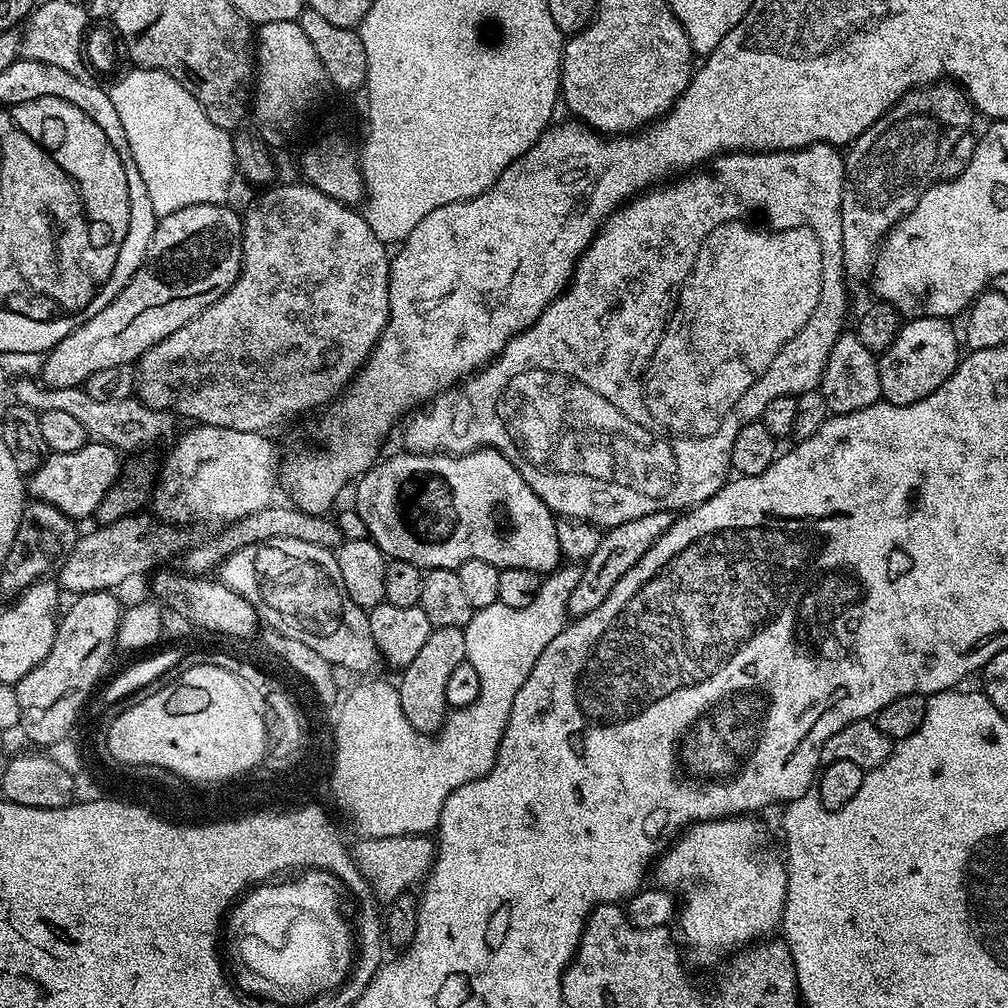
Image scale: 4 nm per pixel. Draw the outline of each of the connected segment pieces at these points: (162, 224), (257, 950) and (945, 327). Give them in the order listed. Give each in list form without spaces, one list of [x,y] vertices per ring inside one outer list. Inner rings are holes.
[[[227,203],[191,204],[159,217],[142,266],[138,266],[138,270],[130,278],[128,285],[117,294],[114,302],[110,302],[106,310],[94,314],[94,318],[82,322],[73,332],[66,334],[66,338],[62,338],[62,342],[54,345],[43,357],[43,383],[49,388],[78,388],[87,382],[90,374],[98,370],[131,365],[139,361],[146,350],[162,342],[162,338],[174,334],[174,330],[186,326],[186,322],[190,322],[198,314],[202,314],[202,310],[222,298],[222,294],[226,294],[226,290],[230,290],[230,286],[234,286],[234,282],[240,277],[244,237],[241,213],[228,207]]]
[[[318,874],[301,883],[273,888],[262,884],[251,889],[229,911],[224,926],[224,948],[237,989],[278,1004],[306,1004],[343,984],[354,962],[354,938],[338,906],[340,889],[330,878]]]
[[[918,316],[909,319],[901,327],[892,345],[885,352],[879,353],[880,394],[887,403],[906,406],[910,402],[918,402],[926,398],[926,394],[934,394],[934,390],[938,390],[942,382],[952,377],[962,359],[962,340],[957,329],[956,332],[952,329],[952,323],[951,319],[942,316]]]

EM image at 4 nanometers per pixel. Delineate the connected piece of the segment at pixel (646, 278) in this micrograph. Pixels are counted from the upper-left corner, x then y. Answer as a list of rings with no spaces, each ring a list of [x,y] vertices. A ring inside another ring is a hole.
[[[810,144],[807,148],[793,148],[790,152],[734,152],[724,153],[713,161],[712,176],[700,176],[694,182],[682,182],[680,184],[658,186],[643,194],[631,199],[623,205],[609,219],[608,223],[596,233],[592,239],[592,245],[586,249],[580,261],[576,263],[576,270],[572,274],[571,281],[564,293],[556,300],[551,300],[546,306],[546,310],[536,319],[530,328],[525,332],[519,332],[494,360],[488,361],[482,371],[475,378],[461,383],[459,386],[447,389],[443,394],[431,401],[423,410],[407,417],[404,428],[403,447],[410,452],[447,452],[449,454],[459,454],[462,452],[472,452],[475,448],[496,448],[512,465],[522,474],[526,486],[546,502],[546,506],[557,517],[571,518],[576,522],[591,524],[600,530],[607,530],[618,526],[622,522],[630,522],[642,518],[646,514],[655,512],[675,513],[676,508],[679,510],[691,510],[697,504],[706,502],[714,493],[724,484],[728,483],[730,473],[732,472],[732,447],[734,438],[738,438],[738,430],[742,426],[759,421],[760,412],[766,410],[766,406],[773,398],[779,396],[799,396],[802,392],[811,392],[817,387],[824,373],[826,362],[830,358],[830,350],[834,350],[834,342],[838,342],[840,333],[845,331],[844,324],[844,307],[848,304],[848,296],[844,293],[844,284],[846,277],[843,266],[843,238],[842,238],[842,202],[844,201],[844,162],[845,157],[842,155],[839,147],[831,144]],[[732,220],[736,226],[742,226],[748,230],[748,220],[758,222],[762,228],[762,234],[766,236],[778,236],[780,226],[814,226],[816,232],[820,234],[824,242],[824,292],[822,292],[822,302],[816,306],[812,314],[812,322],[806,326],[806,330],[782,352],[782,356],[776,360],[768,376],[756,384],[744,398],[738,402],[738,406],[732,410],[732,414],[726,418],[724,426],[720,432],[684,432],[684,430],[674,430],[672,428],[672,398],[674,398],[674,414],[684,414],[684,396],[692,394],[690,404],[700,404],[700,400],[694,400],[700,392],[714,392],[716,388],[712,386],[718,372],[720,358],[710,358],[712,348],[708,348],[708,336],[696,336],[696,340],[690,338],[690,342],[696,342],[696,360],[694,360],[694,350],[686,350],[686,334],[682,336],[682,360],[676,360],[678,356],[672,354],[672,350],[678,350],[678,346],[672,348],[672,344],[678,344],[678,334],[674,334],[672,342],[672,284],[682,276],[684,270],[690,270],[693,265],[693,257],[696,257],[697,244],[704,232],[720,222]],[[682,368],[680,374],[684,378],[676,378],[678,370]],[[495,396],[500,396],[500,404],[495,400]]]

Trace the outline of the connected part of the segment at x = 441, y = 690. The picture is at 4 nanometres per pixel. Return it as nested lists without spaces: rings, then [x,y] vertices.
[[[442,626],[433,628],[426,638],[426,642],[422,642],[422,648],[418,650],[418,654],[414,654],[414,662],[407,664],[399,673],[398,687],[402,702],[402,714],[406,714],[410,724],[419,732],[435,733],[444,723],[448,708],[446,681],[450,678],[454,666],[458,666],[465,659],[466,638],[463,628]]]

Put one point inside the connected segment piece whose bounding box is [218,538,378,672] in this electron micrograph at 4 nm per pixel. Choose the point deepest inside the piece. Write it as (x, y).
(295, 586)

